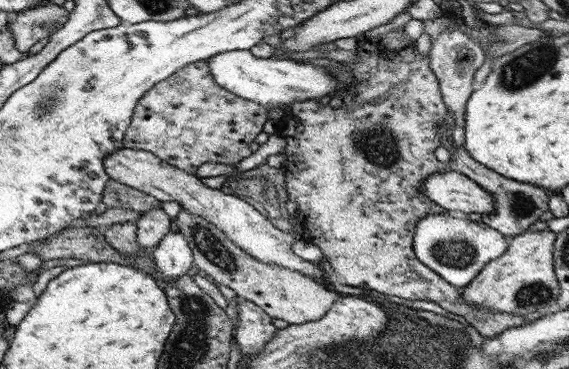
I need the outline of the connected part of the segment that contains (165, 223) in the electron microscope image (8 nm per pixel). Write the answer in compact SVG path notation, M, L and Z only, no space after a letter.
M157 207L143 211L136 226L138 243L146 249L153 250L174 227L174 219L170 218L161 207Z

